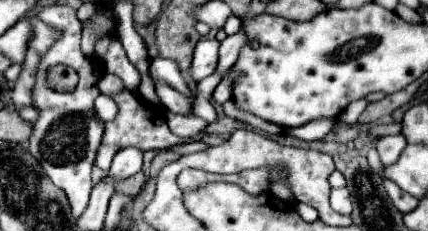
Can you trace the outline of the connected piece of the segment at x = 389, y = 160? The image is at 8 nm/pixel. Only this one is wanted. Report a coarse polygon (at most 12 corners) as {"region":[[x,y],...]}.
{"region":[[382,136],[376,148],[384,166],[394,164],[406,148],[406,138]]}

